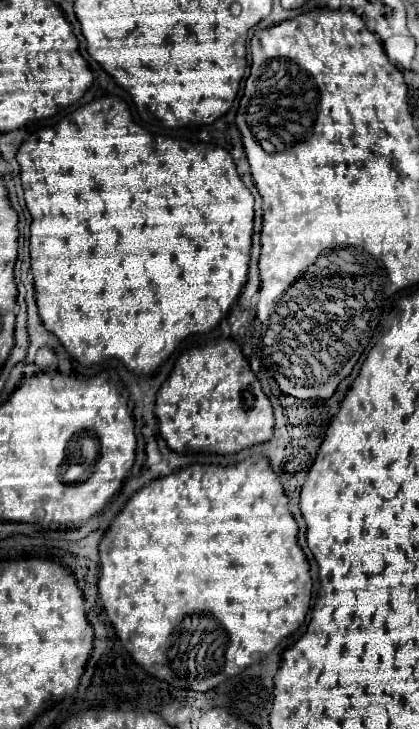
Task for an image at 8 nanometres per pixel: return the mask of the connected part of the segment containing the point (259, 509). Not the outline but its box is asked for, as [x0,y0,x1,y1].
[98,459,312,691]

